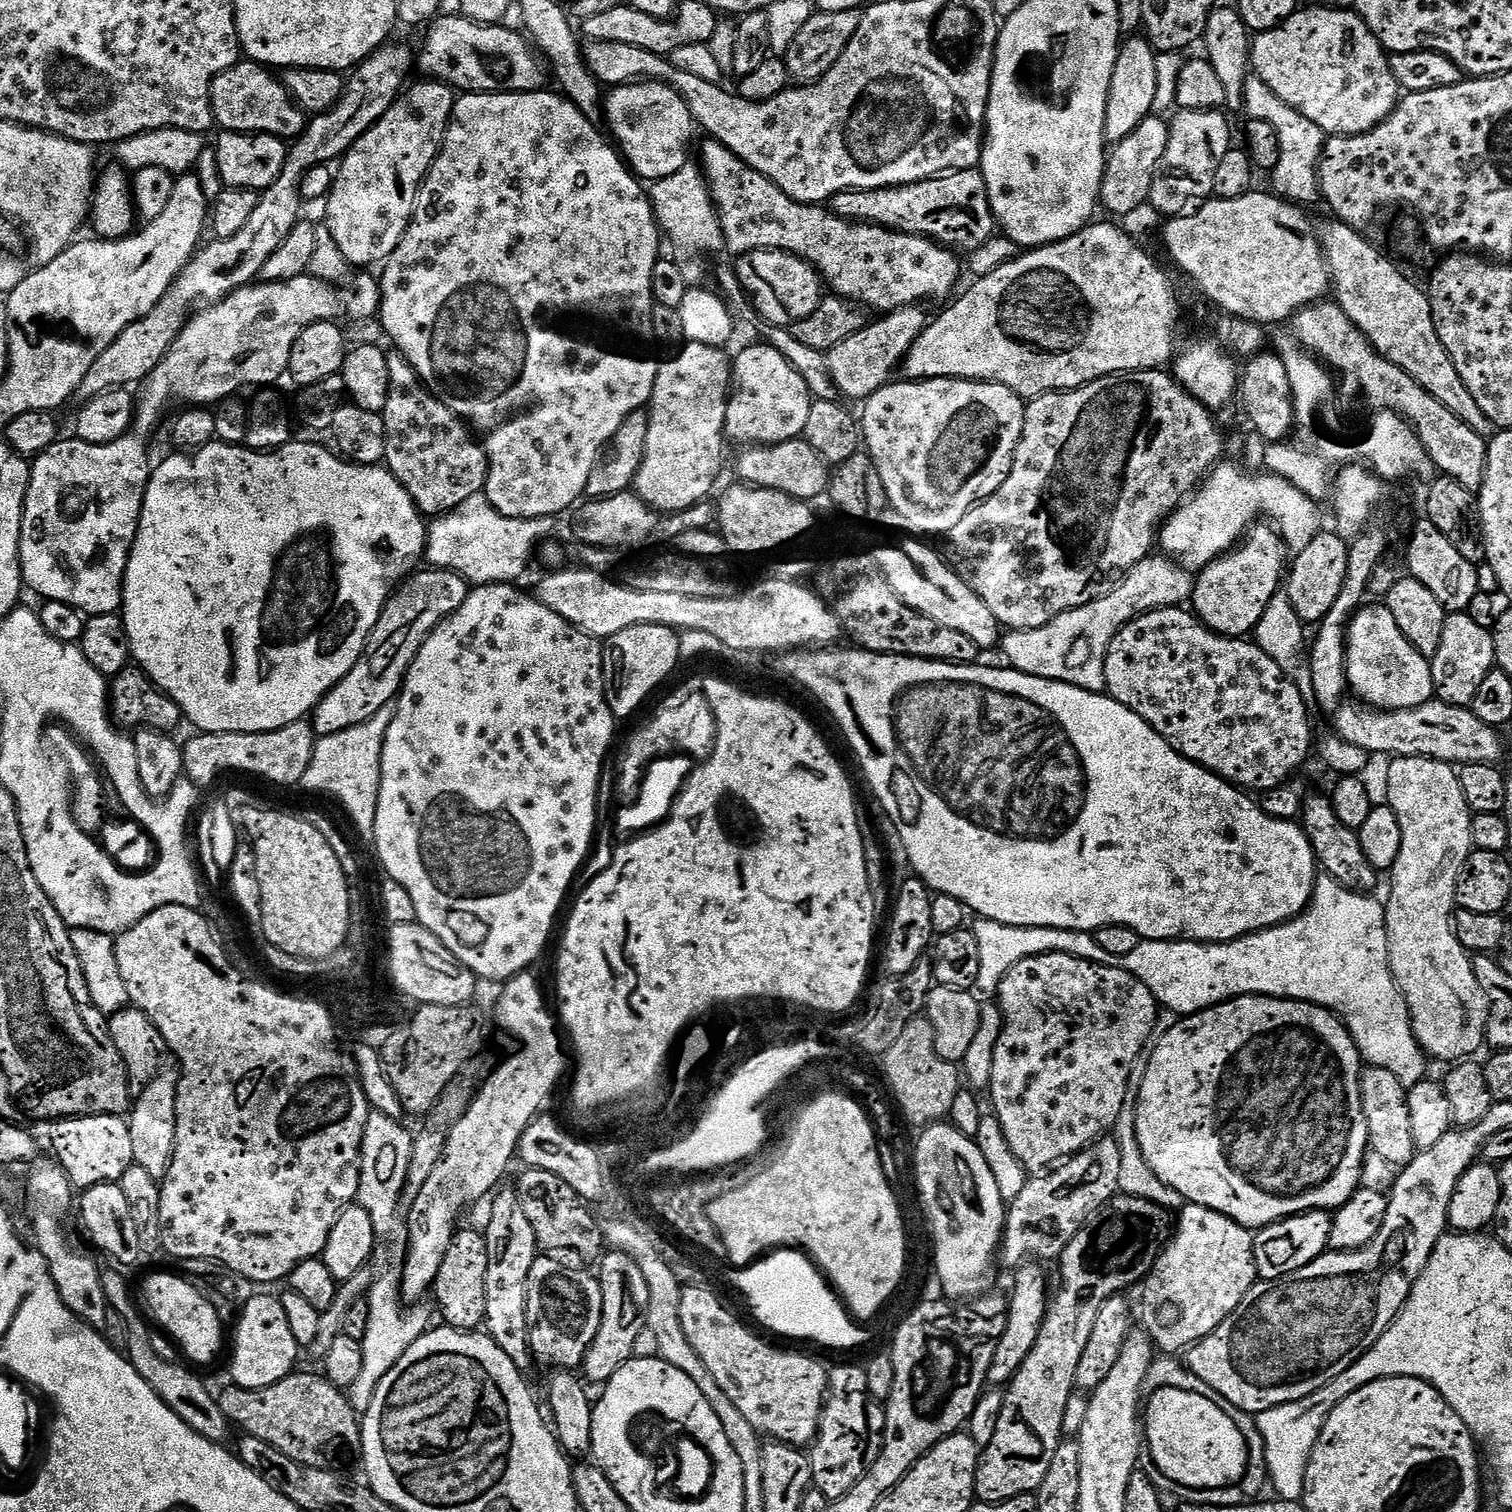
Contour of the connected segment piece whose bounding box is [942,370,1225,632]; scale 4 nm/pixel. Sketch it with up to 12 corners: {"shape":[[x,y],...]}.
{"shape":[[1164,370],[1027,401],[943,537],[1005,629],[1111,592],[1225,459]]}

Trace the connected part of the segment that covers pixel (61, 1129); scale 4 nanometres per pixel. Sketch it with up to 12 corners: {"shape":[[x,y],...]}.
{"shape":[[123,1115],[51,1125],[55,1163],[77,1189],[134,1166]]}

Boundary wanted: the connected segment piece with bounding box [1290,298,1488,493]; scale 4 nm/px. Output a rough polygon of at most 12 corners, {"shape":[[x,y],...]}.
{"shape":[[1325,298],[1290,331],[1418,434],[1441,476],[1479,493],[1488,440],[1380,356]]}

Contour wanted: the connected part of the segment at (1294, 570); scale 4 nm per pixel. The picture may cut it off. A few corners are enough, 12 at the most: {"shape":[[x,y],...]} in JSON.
{"shape":[[1322,530],[1295,553],[1286,595],[1319,625],[1346,579],[1349,541]]}

